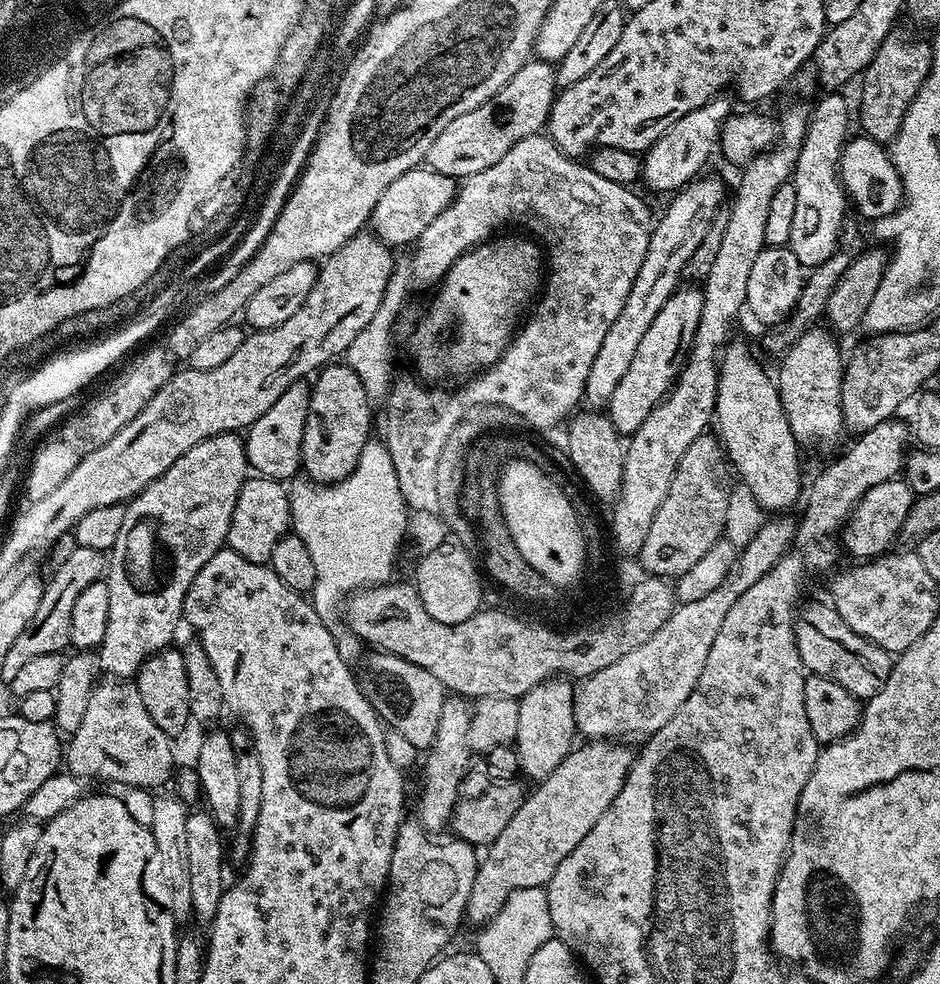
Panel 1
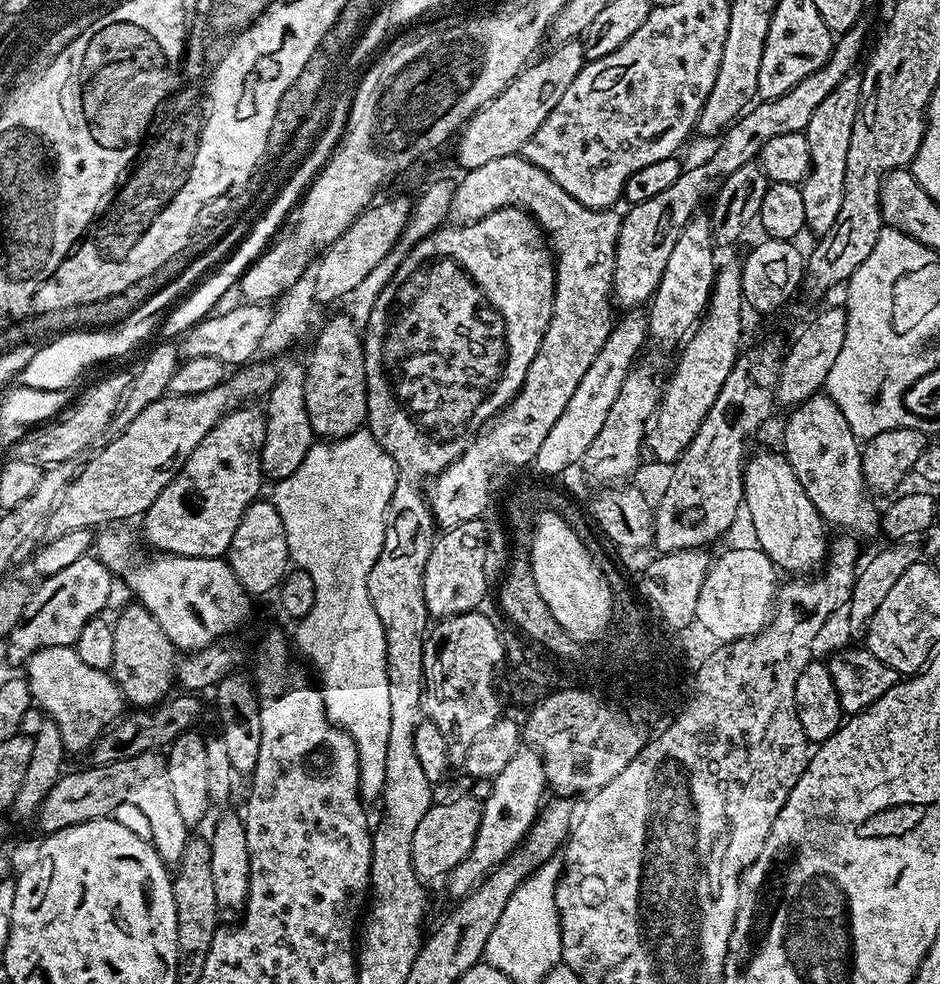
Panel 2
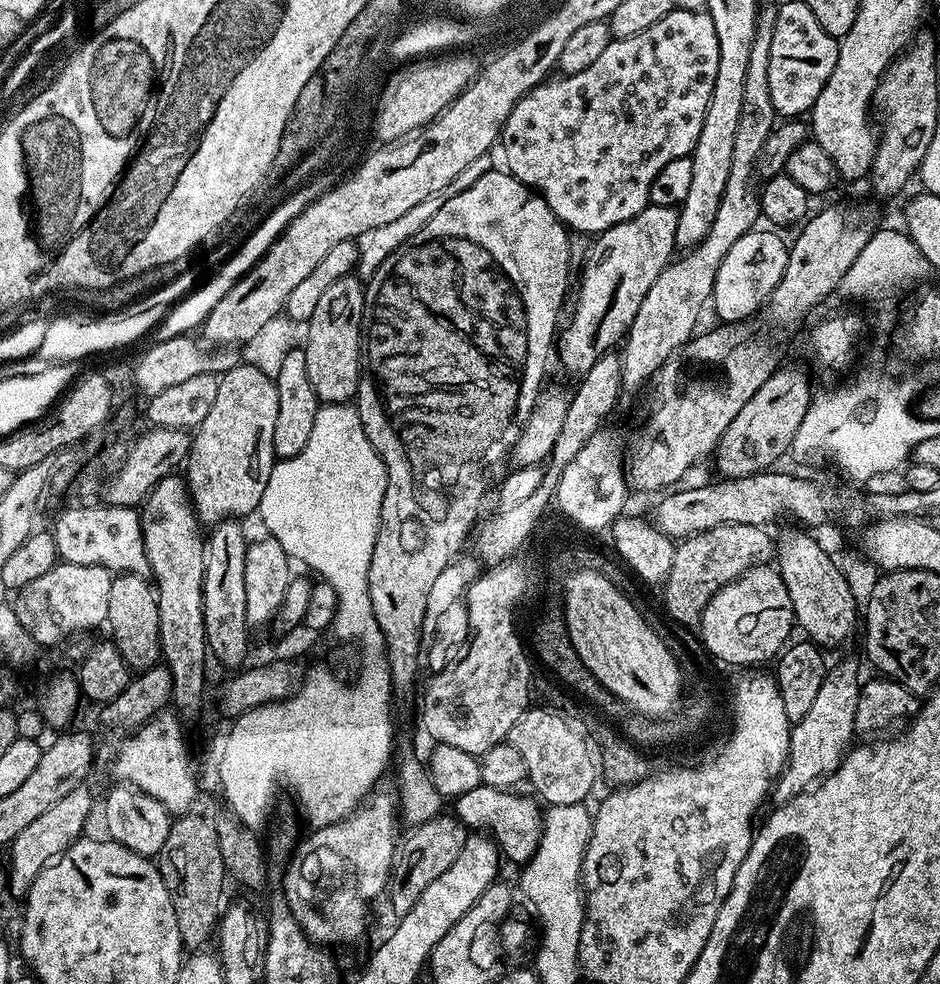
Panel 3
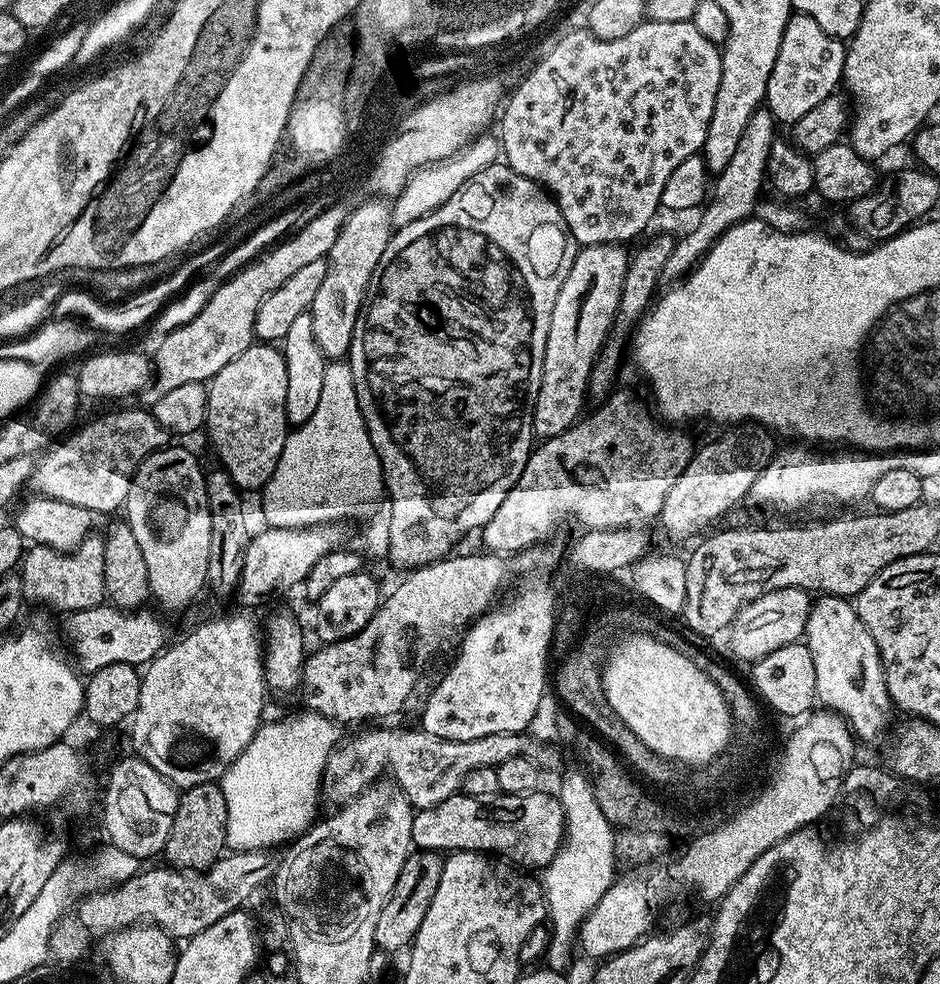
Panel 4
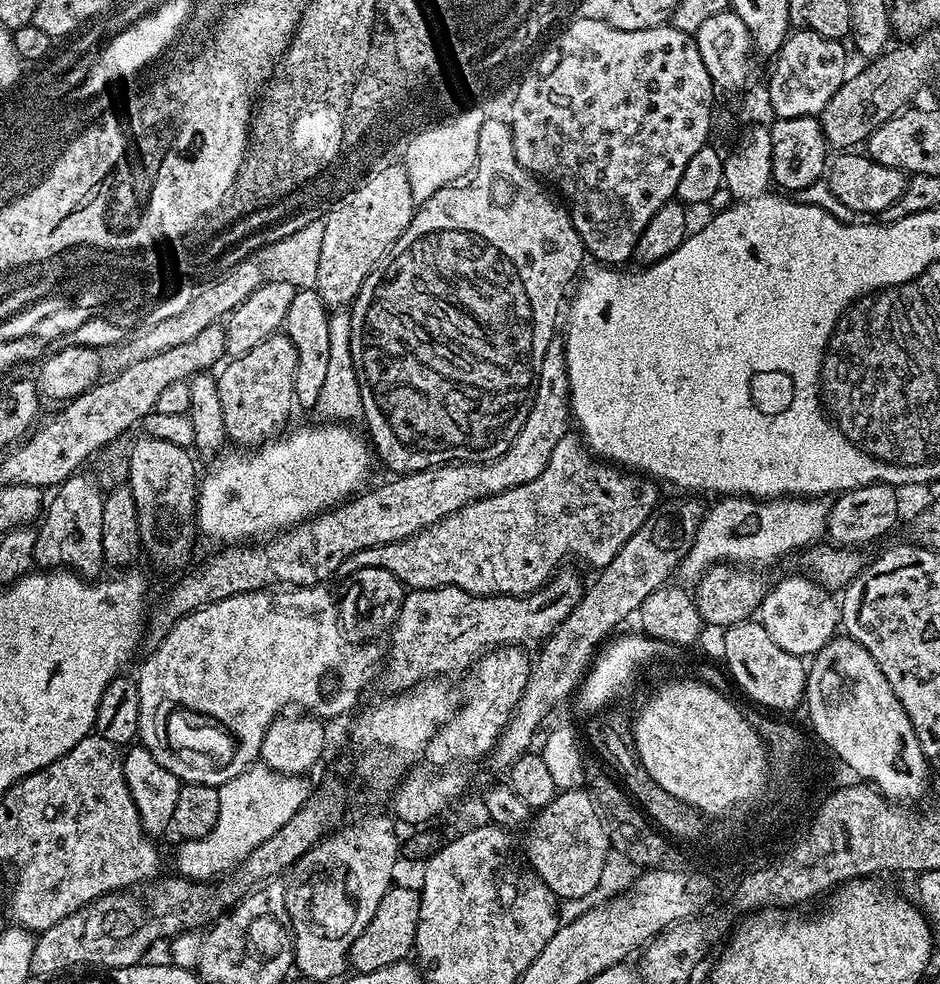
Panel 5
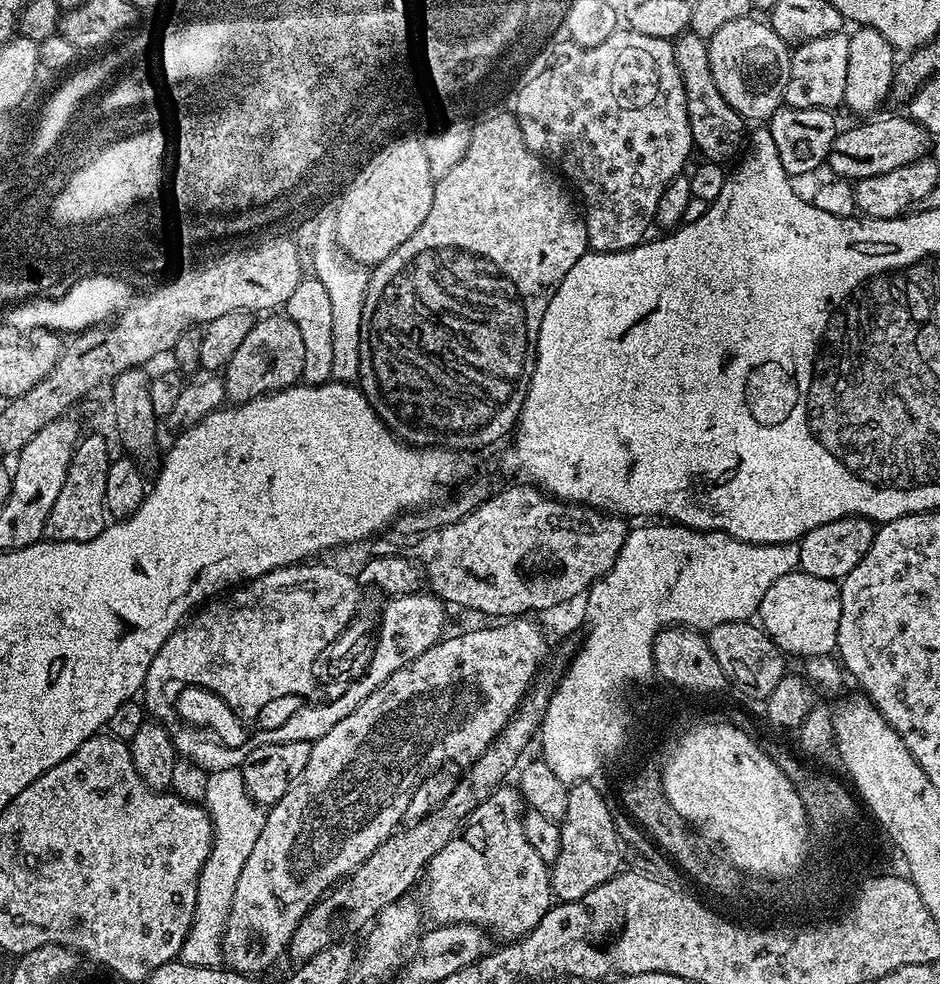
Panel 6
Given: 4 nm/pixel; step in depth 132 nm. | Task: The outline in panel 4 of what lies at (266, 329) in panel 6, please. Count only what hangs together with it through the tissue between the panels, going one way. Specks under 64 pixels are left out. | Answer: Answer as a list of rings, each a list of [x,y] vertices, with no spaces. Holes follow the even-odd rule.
[[[254,342],[242,354],[238,354],[208,384],[208,418],[206,433],[208,440],[216,447],[219,467],[228,473],[237,488],[263,489],[278,466],[282,446],[286,442],[290,425],[286,418],[286,362],[279,347],[268,342]]]

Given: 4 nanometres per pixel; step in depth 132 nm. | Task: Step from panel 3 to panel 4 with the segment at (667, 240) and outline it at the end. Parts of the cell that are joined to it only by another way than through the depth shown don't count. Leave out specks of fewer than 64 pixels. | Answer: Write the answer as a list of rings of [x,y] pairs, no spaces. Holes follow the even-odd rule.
[[[590,244],[581,247],[574,258],[574,266],[570,266],[570,274],[566,274],[566,282],[562,282],[562,290],[558,290],[558,302],[554,302],[554,314],[550,314],[550,334],[546,338],[542,382],[534,402],[532,419],[532,435],[541,441],[554,438],[571,428],[585,411],[584,399],[590,396],[588,379],[592,373],[592,364],[600,355],[600,349],[604,347],[604,341],[612,330],[612,321],[616,318],[622,298],[622,284],[626,282],[630,257],[629,249],[626,249],[618,244]]]

